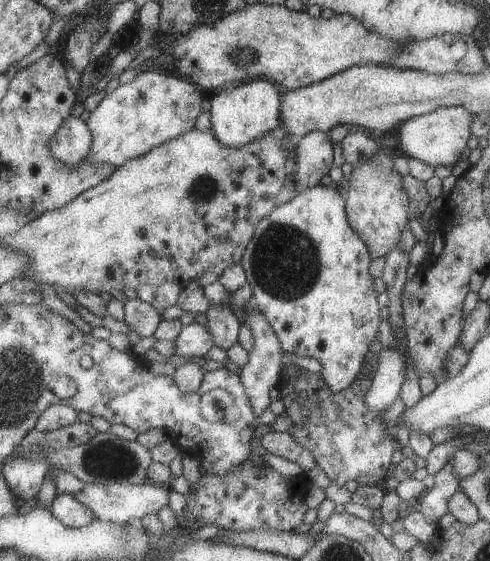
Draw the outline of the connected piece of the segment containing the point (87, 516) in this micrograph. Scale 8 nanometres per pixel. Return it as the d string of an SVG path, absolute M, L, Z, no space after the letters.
M71 494L58 495L51 510L55 517L72 528L82 528L96 518L96 513L88 505Z

